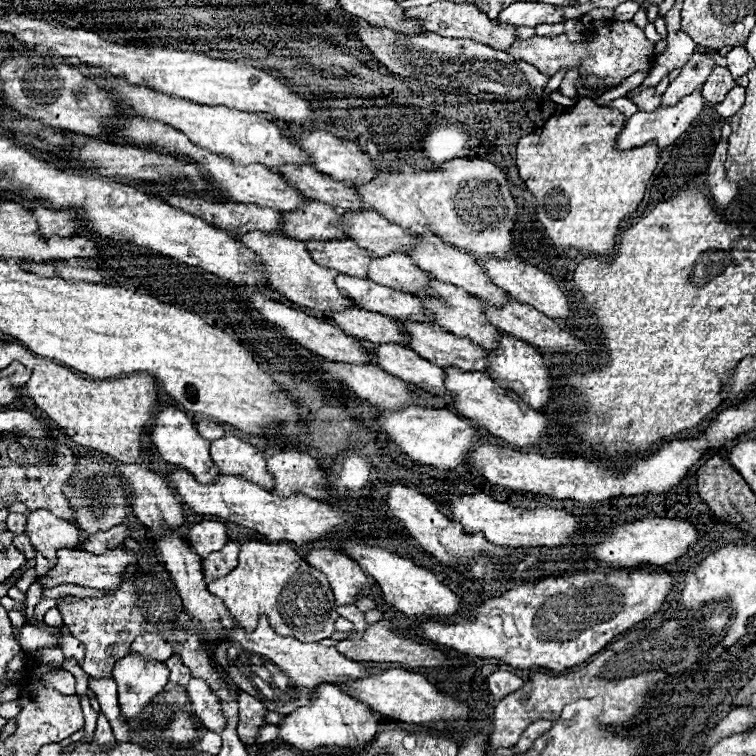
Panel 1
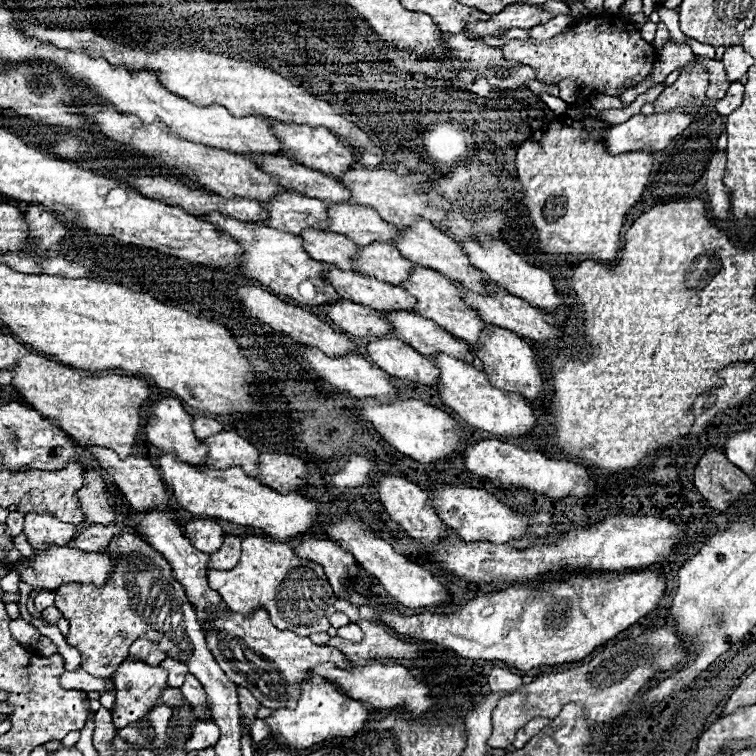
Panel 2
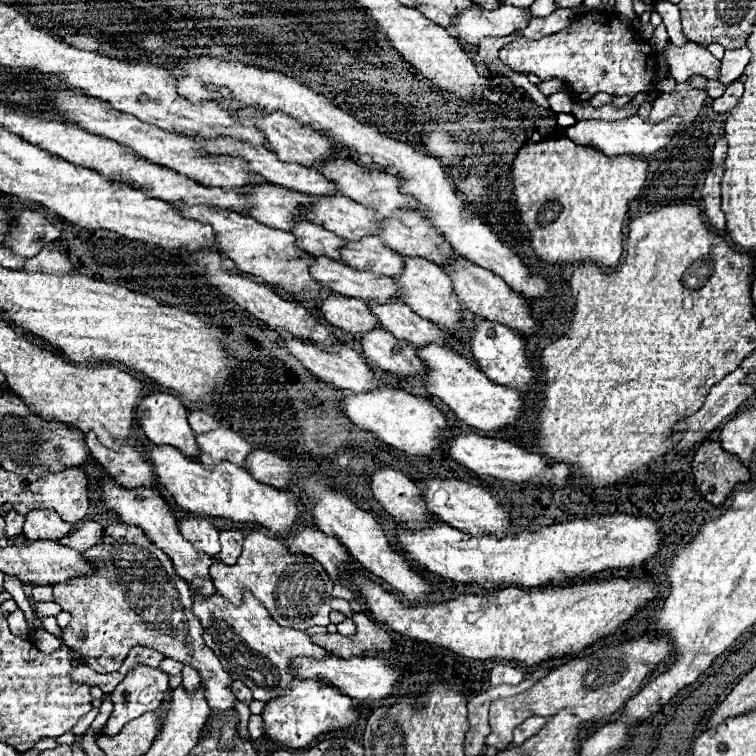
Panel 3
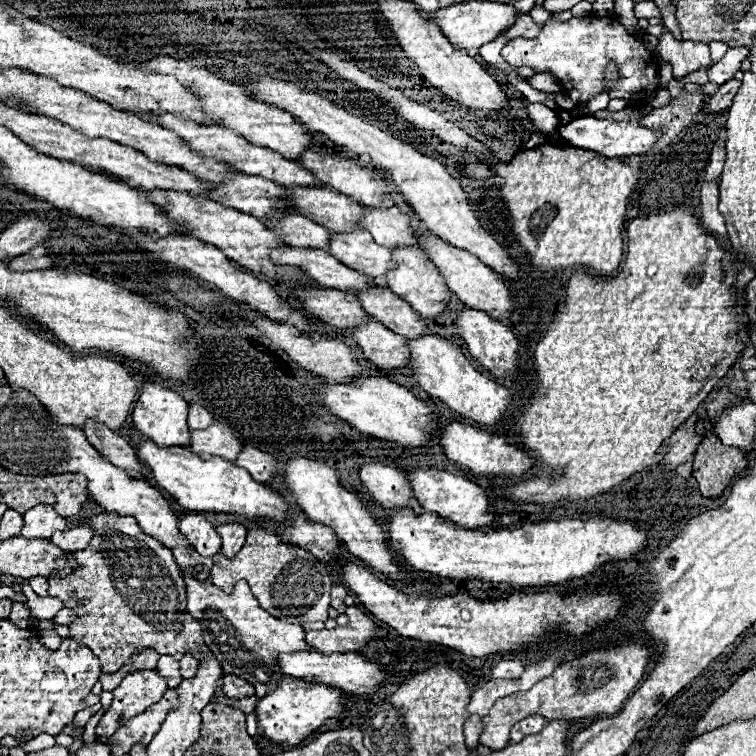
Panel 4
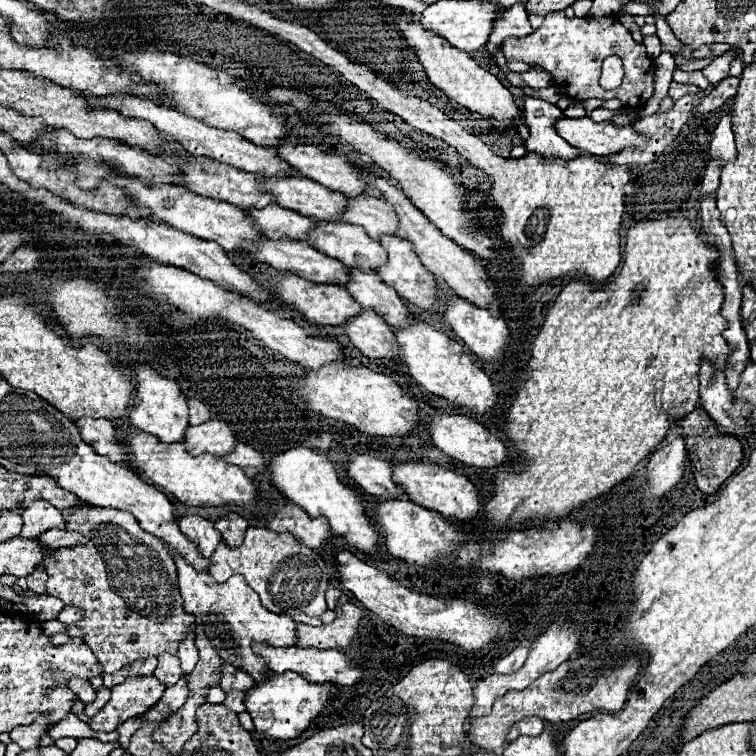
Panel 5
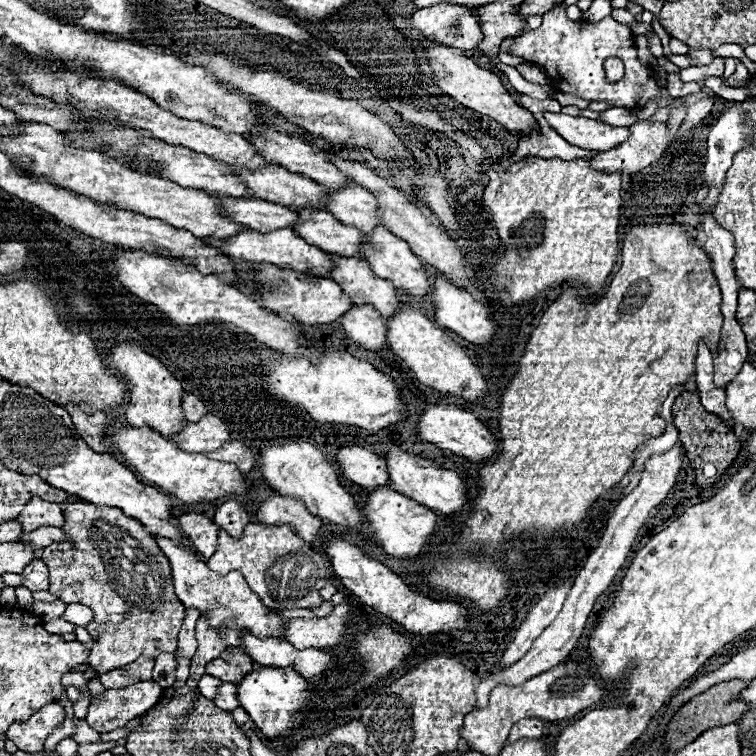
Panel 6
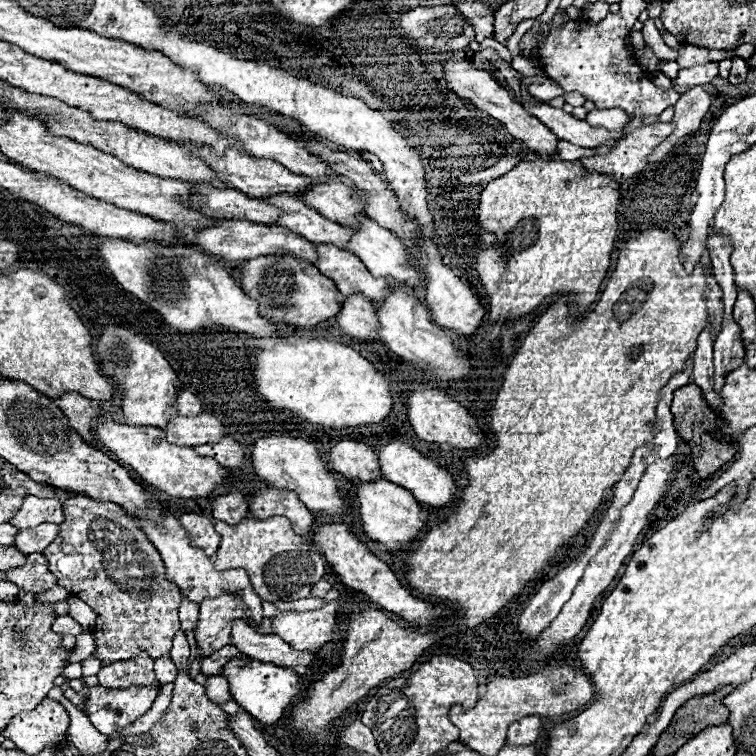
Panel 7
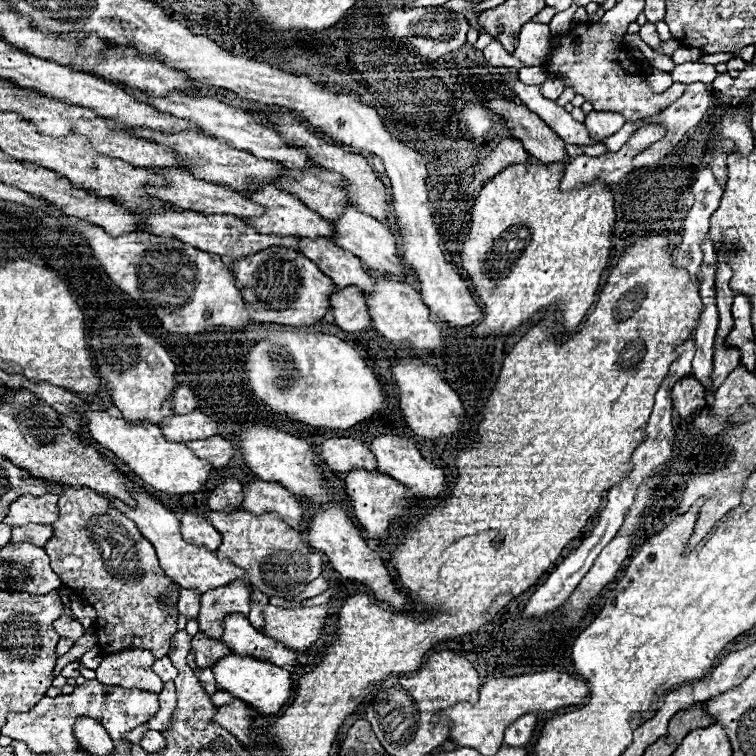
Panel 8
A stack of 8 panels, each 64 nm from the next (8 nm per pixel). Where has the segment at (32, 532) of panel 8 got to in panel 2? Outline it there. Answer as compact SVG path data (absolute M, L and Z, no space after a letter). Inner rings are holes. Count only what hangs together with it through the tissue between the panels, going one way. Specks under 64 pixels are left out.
M88 526L82 534L78 534L76 538L72 538L68 542L70 548L80 548L82 552L100 552L102 548L106 548L108 540L112 540L112 536L116 536L116 532L120 532L118 526Z

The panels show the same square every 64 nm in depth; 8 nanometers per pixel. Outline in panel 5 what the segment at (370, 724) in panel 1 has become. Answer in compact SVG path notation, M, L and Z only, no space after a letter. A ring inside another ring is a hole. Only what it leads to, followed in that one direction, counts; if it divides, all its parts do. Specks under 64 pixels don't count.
M286 672L264 676L260 682L254 682L254 686L246 692L244 706L248 714L254 718L256 732L274 740L292 740L302 730L306 730L316 716L322 714L330 694L332 694L330 686L312 684L298 676L296 672Z

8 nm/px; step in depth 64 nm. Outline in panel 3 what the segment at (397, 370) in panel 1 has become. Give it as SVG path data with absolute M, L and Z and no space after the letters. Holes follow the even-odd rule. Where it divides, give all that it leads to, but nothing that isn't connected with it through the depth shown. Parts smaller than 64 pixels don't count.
M380 326L362 334L360 342L364 356L386 372L394 372L398 376L422 376L426 370L410 342L394 338Z

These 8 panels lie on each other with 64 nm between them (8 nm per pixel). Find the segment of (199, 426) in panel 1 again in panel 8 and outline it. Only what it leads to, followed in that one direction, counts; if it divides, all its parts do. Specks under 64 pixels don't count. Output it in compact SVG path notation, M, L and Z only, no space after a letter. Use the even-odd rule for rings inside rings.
M180 384L178 388L174 388L174 398L172 398L172 406L176 412L184 414L184 412L190 412L190 410L196 410L198 402L194 398L194 394L190 392L188 386Z

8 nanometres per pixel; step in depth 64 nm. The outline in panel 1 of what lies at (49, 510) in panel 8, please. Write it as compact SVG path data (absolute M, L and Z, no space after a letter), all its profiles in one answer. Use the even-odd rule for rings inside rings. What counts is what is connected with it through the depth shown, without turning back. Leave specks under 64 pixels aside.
M36 510L28 514L26 534L30 536L32 546L42 552L48 560L56 558L60 548L78 548L80 530L66 520L56 518L48 510Z

